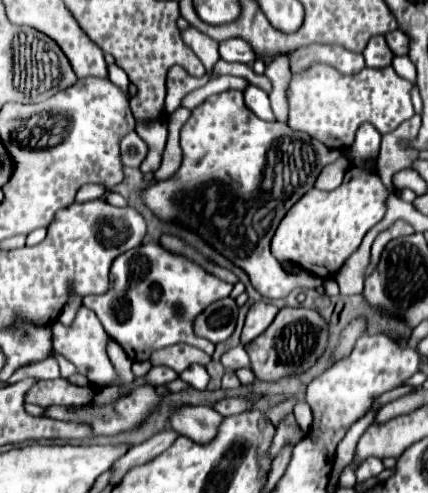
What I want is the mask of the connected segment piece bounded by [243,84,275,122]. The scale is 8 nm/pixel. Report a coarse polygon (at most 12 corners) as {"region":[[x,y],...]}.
{"region":[[257,86],[245,88],[245,106],[261,120],[275,122],[269,96]]}

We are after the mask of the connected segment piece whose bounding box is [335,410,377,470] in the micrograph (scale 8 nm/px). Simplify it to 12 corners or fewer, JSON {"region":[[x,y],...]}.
{"region":[[369,410],[337,446],[335,470],[343,470],[355,452],[365,428],[375,420]]}

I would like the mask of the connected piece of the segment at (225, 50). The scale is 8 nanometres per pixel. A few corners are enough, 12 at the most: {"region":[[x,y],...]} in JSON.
{"region":[[245,40],[219,42],[227,62],[253,64],[255,52]]}

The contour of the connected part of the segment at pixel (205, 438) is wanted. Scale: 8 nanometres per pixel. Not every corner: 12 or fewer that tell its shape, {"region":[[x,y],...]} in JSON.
{"region":[[181,406],[169,424],[181,436],[205,444],[223,416],[209,406]]}

